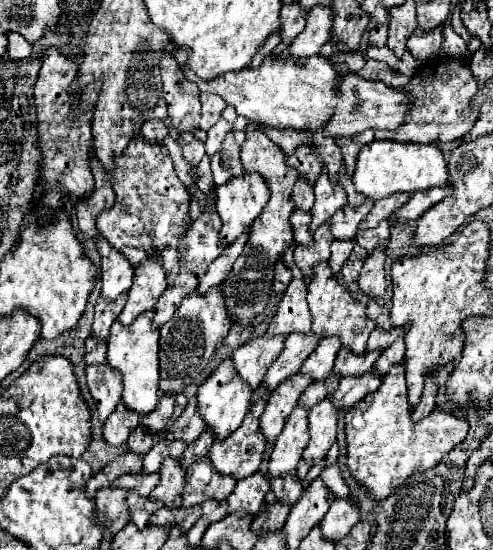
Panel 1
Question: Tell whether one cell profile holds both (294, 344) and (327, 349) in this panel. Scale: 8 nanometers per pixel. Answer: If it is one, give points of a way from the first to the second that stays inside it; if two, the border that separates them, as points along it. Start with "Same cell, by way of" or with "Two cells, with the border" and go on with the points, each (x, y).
Two cells, with the border (300, 372), (303, 363), (307, 360), (307, 357), (309, 357), (309, 355), (311, 355), (311, 353), (317, 348), (317, 345), (322, 341), (322, 338)

